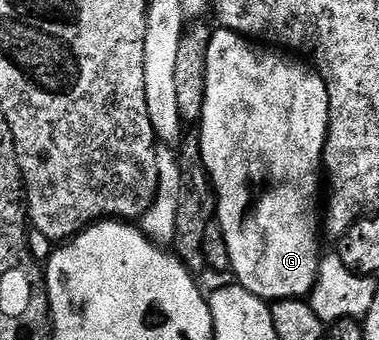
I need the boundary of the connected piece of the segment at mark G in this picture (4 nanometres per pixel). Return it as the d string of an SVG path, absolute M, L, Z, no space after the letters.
M219 28L214 31L209 40L209 52L205 60L205 88L203 89L203 117L197 123L199 154L203 158L203 167L207 170L215 196L215 212L221 232L225 236L225 244L229 244L229 260L231 273L238 285L244 286L253 296L262 298L264 302L280 302L286 298L306 299L315 286L315 277L319 271L319 234L321 238L321 214L315 211L315 197L321 186L321 171L323 170L323 149L327 143L327 128L329 118L329 92L323 83L318 70L312 68L306 61L280 52L275 48L264 48L244 35L233 30Z

